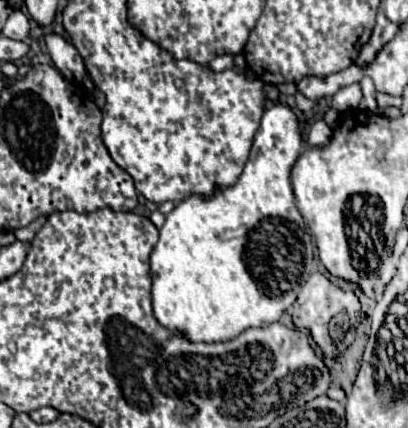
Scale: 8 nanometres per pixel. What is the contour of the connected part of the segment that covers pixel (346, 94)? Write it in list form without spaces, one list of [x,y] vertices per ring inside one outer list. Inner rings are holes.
[[[350,84],[346,88],[340,88],[334,96],[332,96],[332,102],[330,106],[344,112],[344,110],[352,110],[352,108],[358,108],[362,100],[362,90],[360,90],[360,84]]]

